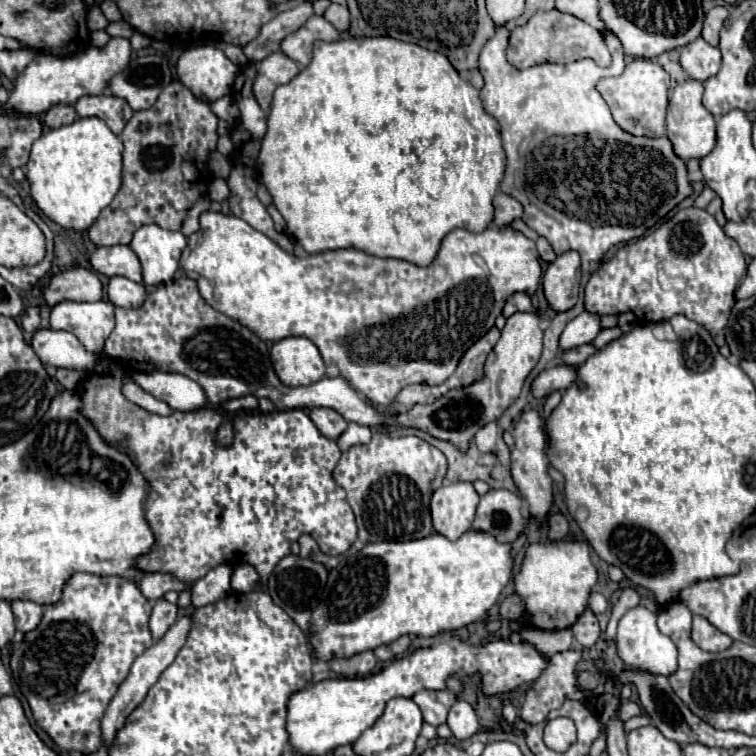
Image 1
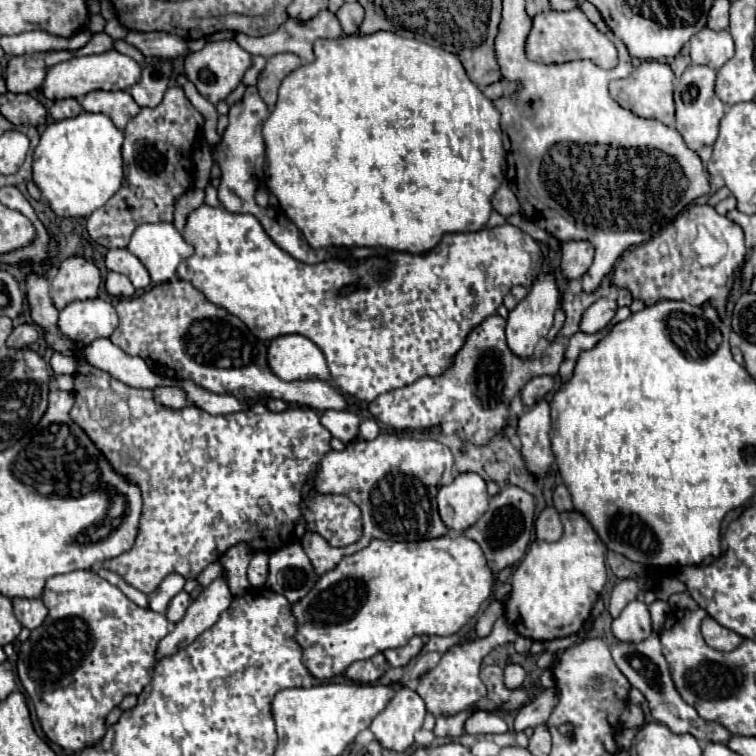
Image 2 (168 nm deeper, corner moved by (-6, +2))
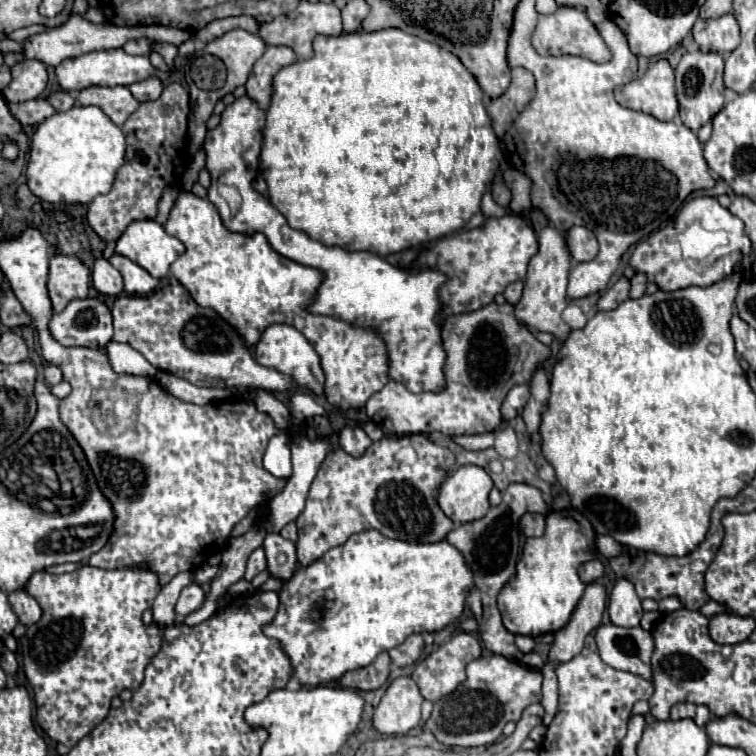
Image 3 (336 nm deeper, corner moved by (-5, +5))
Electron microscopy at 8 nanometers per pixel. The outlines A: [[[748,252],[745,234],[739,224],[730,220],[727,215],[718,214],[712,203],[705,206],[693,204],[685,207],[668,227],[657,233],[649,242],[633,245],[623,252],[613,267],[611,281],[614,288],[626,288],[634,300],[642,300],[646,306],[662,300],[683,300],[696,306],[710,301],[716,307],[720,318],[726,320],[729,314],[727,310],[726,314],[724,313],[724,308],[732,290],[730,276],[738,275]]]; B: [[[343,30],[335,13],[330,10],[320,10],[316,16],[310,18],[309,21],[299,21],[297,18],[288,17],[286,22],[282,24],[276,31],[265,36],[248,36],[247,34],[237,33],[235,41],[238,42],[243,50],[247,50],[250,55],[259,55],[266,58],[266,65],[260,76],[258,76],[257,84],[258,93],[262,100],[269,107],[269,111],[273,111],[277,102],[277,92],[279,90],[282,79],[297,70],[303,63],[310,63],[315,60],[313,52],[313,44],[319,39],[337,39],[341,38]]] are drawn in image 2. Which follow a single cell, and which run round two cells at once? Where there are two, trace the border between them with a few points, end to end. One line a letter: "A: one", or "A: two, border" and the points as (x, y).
A: one
B: two, border (266, 59), (274, 53), (290, 52), (295, 53), (302, 63)

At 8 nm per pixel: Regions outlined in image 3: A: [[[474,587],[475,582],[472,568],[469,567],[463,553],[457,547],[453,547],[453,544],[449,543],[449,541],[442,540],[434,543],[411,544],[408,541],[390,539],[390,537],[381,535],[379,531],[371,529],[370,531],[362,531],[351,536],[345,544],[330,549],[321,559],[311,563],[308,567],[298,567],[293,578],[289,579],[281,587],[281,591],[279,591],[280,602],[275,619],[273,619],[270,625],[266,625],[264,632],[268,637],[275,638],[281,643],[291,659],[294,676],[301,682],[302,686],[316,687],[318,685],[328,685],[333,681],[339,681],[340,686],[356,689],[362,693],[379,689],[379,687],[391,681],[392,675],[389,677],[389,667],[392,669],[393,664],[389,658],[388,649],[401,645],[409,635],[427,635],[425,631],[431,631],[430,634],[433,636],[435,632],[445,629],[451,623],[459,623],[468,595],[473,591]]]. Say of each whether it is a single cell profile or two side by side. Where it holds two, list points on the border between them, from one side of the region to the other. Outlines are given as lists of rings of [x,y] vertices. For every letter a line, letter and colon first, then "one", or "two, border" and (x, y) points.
A: two, border (387, 651), (384, 649), (365, 666), (347, 670), (339, 680)

